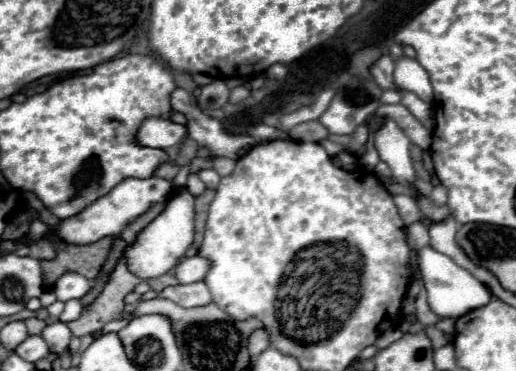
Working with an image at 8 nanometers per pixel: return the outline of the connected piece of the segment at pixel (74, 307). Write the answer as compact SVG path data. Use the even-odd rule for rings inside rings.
M74 298L74 300L68 300L64 312L60 314L60 320L62 320L62 322L76 320L76 318L80 316L80 312L82 312L82 300L76 300L76 298Z

